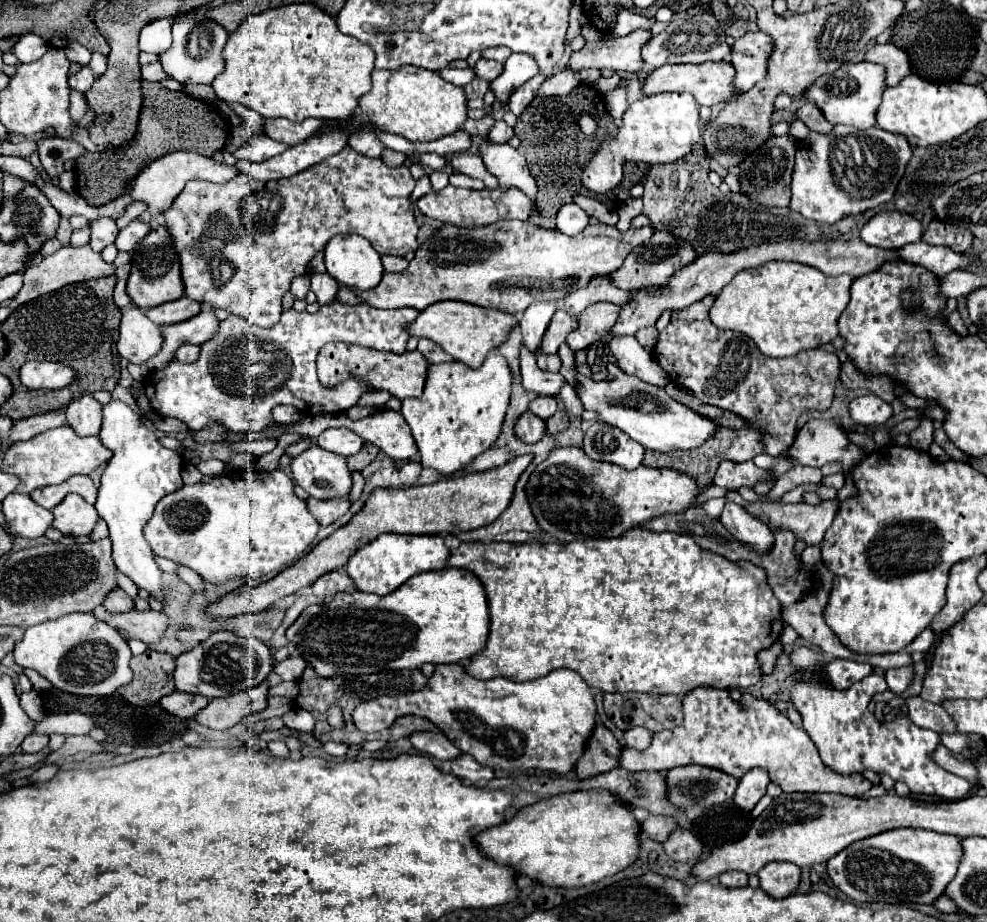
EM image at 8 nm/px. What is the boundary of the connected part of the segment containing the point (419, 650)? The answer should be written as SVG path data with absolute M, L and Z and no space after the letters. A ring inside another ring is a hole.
M444 567L438 571L410 577L398 591L378 597L372 593L338 593L324 605L312 605L302 611L286 631L286 639L298 647L302 657L320 677L366 675L382 669L418 669L422 663L466 663L478 655L488 641L490 613L486 591L472 571Z

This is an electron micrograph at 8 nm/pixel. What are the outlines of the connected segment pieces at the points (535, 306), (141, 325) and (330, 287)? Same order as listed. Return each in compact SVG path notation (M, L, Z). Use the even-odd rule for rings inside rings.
M532 303L522 315L520 315L520 329L524 337L524 347L536 355L538 343L542 343L542 335L546 333L546 327L550 325L552 315L556 313L558 303Z
M130 305L122 311L118 353L130 363L144 363L162 349L162 329L144 311Z
M320 273L320 275L310 275L312 279L312 291L316 293L320 305L324 305L326 301L330 303L332 299L336 299L336 291L338 291L338 283L334 283L334 279L330 279L328 273Z

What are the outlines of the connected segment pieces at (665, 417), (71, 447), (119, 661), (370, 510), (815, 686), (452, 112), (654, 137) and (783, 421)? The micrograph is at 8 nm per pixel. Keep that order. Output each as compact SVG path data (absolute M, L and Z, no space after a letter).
M614 365L614 381L592 381L584 375L578 375L578 381L582 383L578 397L584 403L584 409L596 411L604 423L622 429L646 449L660 453L690 451L710 441L720 429L720 425L712 423L712 419L706 419L704 415L692 411L690 407L674 401L670 395L666 395L662 387L654 387L646 381L640 381L638 377L626 375L618 371L616 365Z
M62 425L58 429L50 429L44 435L36 435L34 439L14 443L6 453L4 453L4 465L2 471L16 473L22 483L18 485L20 493L32 493L38 487L46 485L56 485L66 481L72 475L90 475L96 471L100 465L110 461L112 451L102 445L98 437L80 437L70 425Z
M70 613L28 627L12 653L20 667L38 671L56 689L72 695L112 695L132 679L128 665L132 653L128 643L118 635L118 631L114 631L114 627L96 619L92 613Z
M522 455L508 461L502 467L480 471L480 473L466 473L462 477L450 477L436 481L432 485L422 487L404 487L404 489L374 489L368 497L364 509L350 519L344 527L334 531L330 537L320 541L310 555L298 559L294 565L278 573L272 581L256 585L245 584L240 589L230 592L218 603L210 605L206 611L216 617L236 617L242 613L260 613L270 609L278 599L300 591L302 587L312 585L318 577L336 571L348 563L348 559L362 549L362 545L372 543L374 537L382 533L408 533L408 535L438 535L438 533L462 533L472 531L484 525L494 523L498 515L510 505L514 497L516 483L526 467L532 463L532 455Z
M796 647L790 653L792 663L802 671L802 677L792 687L792 703L800 711L804 721L804 731L816 743L822 761L842 773L860 773L872 769L876 773L888 773L894 781L904 781L912 795L936 795L946 801L962 799L970 793L970 781L944 771L930 761L930 753L940 743L938 733L930 729L920 729L910 723L908 709L903 706L903 715L891 722L878 723L874 715L868 713L868 703L872 695L886 691L886 681L880 675L868 675L862 683L854 683L848 691L832 691L820 677L820 667L826 663L820 651L806 647Z
M420 67L374 71L372 89L358 99L358 107L380 131L400 135L412 143L426 143L452 135L462 129L468 119L468 99L464 89L442 81L434 71Z
M658 93L640 97L626 109L618 135L606 139L600 153L596 153L596 157L584 169L582 185L592 193L606 193L620 183L624 161L644 161L648 165L658 165L684 159L700 141L698 109L700 107L690 93Z
M708 295L686 309L674 311L676 315L670 325L658 335L654 357L668 373L670 383L688 389L702 403L732 411L760 427L764 435L770 435L764 439L766 453L780 455L780 451L786 451L792 445L796 421L802 413L810 409L824 411L830 407L840 361L836 353L826 353L822 349L800 351L786 359L768 359L754 347L748 335L742 335L740 331L722 331L710 323L714 299L714 295Z

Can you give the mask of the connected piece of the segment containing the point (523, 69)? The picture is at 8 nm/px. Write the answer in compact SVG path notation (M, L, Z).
M512 53L508 57L508 61L504 63L502 75L490 87L494 89L496 99L506 103L508 95L512 93L512 89L518 89L528 79L532 79L536 73L538 73L538 63L534 63L534 59L530 59L530 55Z

